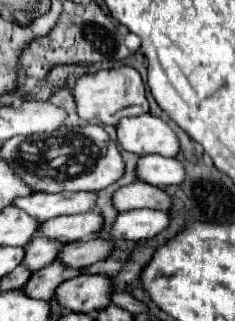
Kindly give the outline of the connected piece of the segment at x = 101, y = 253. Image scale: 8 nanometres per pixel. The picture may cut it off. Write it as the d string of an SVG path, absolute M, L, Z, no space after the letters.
M88 239L88 241L66 243L58 259L62 259L66 267L86 269L92 263L106 259L112 251L114 251L114 243L110 239Z

